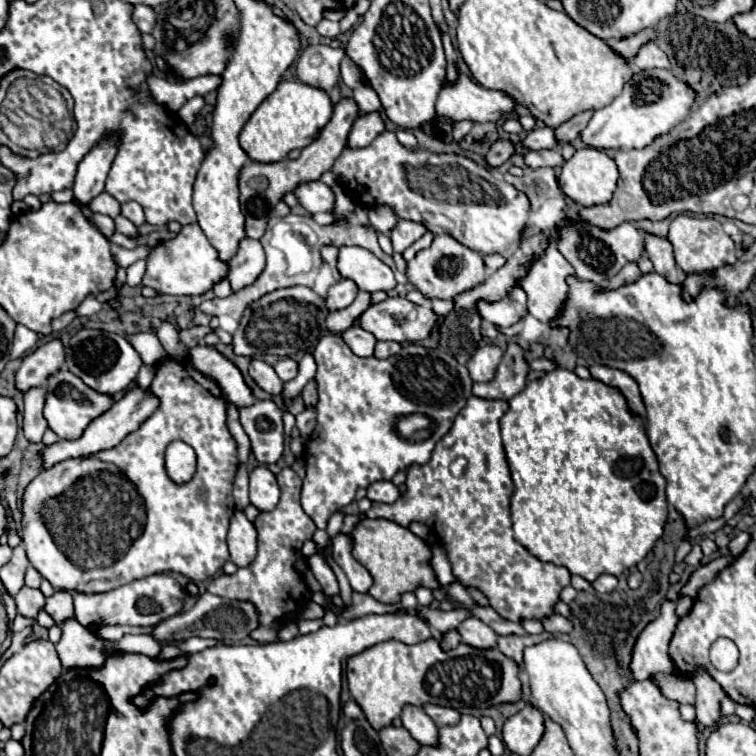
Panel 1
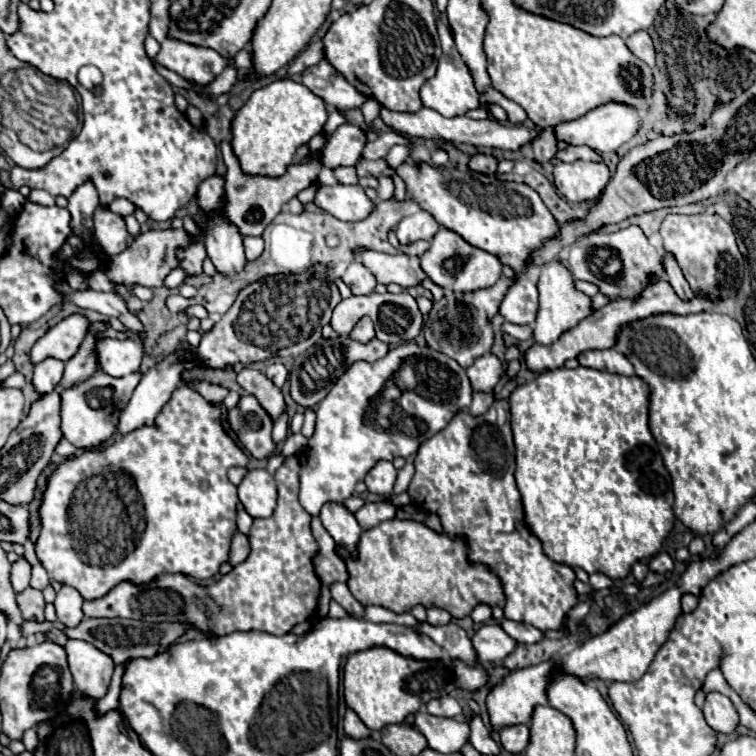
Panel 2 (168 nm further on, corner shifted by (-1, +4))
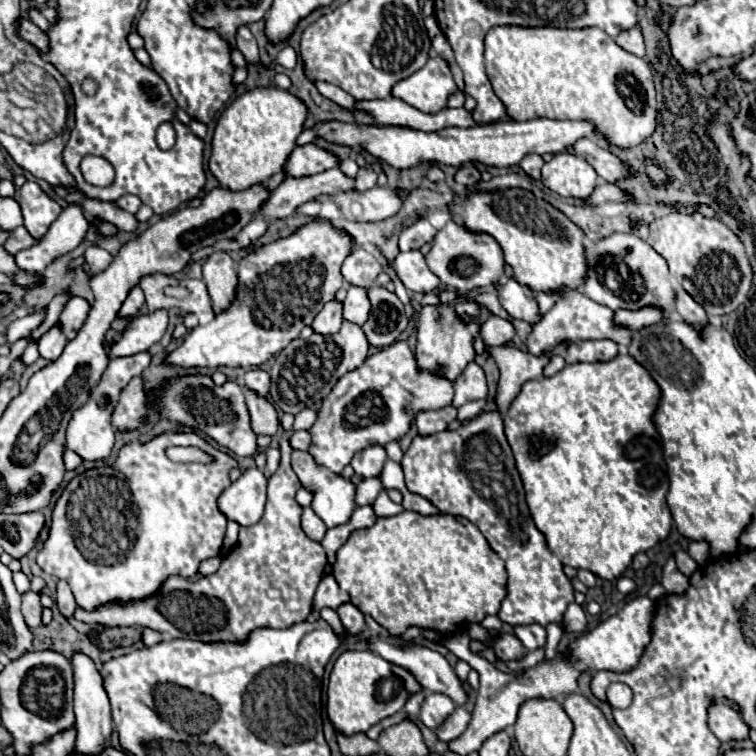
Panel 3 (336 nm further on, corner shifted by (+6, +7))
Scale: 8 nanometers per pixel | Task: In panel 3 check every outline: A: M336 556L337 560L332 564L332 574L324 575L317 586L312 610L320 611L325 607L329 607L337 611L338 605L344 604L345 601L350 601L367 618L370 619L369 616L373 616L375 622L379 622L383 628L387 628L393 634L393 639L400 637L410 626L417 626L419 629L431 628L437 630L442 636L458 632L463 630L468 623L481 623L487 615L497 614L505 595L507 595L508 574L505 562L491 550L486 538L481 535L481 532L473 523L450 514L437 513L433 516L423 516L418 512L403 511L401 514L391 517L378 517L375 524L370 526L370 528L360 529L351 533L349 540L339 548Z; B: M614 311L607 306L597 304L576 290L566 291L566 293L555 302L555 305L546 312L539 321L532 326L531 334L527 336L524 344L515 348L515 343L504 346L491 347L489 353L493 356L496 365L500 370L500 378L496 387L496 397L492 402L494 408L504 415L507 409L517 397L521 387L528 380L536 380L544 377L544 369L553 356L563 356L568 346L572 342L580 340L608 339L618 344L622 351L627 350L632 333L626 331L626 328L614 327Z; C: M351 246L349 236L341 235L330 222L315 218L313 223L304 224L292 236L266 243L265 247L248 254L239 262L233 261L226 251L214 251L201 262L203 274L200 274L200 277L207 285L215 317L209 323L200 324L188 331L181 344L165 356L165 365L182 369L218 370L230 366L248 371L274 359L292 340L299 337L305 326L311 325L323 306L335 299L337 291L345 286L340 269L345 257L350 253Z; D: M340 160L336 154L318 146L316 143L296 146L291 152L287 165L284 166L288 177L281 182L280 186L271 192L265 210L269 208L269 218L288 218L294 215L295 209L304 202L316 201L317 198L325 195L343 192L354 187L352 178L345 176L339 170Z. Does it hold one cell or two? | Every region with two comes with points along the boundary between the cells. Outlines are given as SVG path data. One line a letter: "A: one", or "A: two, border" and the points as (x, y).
A: two, border (331, 575), (340, 587), (350, 600)
B: two, border (569, 343), (566, 340), (562, 340), (539, 355), (535, 355), (522, 347)
C: two, border (237, 262), (234, 267), (237, 285), (233, 299), (215, 313)
D: two, border (337, 167), (330, 167), (310, 175), (288, 176)

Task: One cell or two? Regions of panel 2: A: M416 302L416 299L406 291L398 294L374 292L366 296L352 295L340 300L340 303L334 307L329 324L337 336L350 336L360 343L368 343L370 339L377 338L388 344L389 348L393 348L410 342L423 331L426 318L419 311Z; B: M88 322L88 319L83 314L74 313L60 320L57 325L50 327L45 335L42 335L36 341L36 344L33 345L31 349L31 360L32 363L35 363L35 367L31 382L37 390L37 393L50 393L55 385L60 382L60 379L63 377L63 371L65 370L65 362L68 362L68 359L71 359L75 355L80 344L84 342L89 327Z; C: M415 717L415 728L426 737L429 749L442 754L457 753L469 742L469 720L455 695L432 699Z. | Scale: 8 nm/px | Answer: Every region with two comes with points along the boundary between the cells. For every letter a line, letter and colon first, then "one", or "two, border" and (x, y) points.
A: two, border (349, 335), (348, 333), (355, 323), (366, 315), (373, 325), (375, 337)
B: two, border (64, 362), (59, 358), (47, 357), (35, 364)
C: two, border (423, 709), (436, 716), (464, 716)

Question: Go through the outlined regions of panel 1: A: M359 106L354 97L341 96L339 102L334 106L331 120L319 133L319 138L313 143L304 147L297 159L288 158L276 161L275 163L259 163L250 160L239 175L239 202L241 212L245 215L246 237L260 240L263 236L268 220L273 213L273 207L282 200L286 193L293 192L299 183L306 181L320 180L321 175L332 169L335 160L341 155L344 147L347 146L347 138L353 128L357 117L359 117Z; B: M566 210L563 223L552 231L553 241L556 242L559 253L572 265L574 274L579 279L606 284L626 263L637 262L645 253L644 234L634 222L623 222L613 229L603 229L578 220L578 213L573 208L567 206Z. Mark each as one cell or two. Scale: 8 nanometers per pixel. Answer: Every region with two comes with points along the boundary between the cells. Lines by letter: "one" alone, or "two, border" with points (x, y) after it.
A: one
B: one

